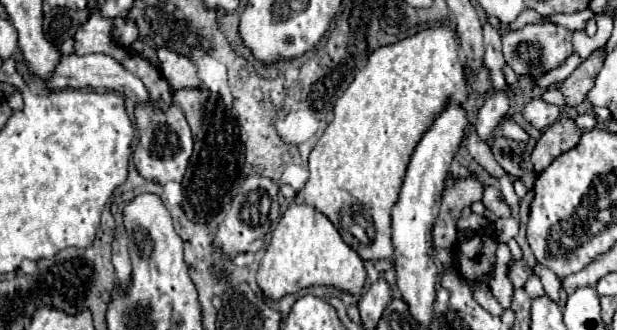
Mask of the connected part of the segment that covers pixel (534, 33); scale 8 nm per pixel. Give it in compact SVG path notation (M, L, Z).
M527 24L515 32L503 32L503 56L517 76L539 76L549 68L561 66L571 54L571 30L563 30L557 24Z

